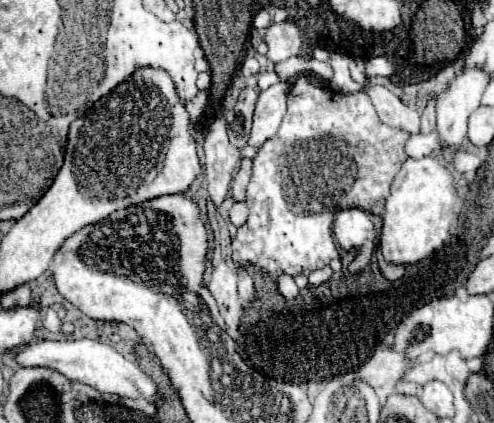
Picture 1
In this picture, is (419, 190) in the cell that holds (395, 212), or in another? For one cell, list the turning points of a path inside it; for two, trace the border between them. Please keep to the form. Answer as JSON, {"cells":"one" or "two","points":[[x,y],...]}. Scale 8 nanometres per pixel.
{"cells":"one","points":[[404,196]]}

